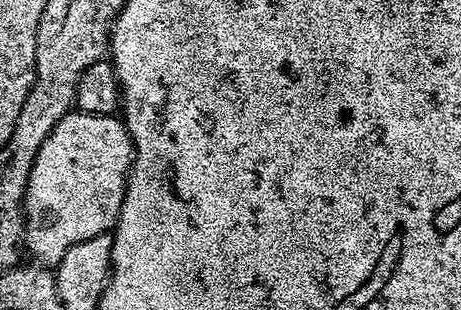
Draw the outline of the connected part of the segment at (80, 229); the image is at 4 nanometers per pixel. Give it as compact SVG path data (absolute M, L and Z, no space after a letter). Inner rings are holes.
M81 109L67 111L54 125L52 132L42 141L38 149L38 157L34 157L34 165L30 169L30 177L24 194L24 218L26 230L23 242L37 255L37 260L58 261L68 248L78 241L89 239L115 228L116 218L122 209L124 190L132 170L131 133L123 118L116 119L112 113L96 114Z

